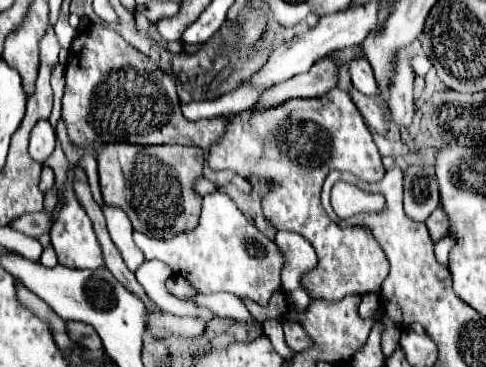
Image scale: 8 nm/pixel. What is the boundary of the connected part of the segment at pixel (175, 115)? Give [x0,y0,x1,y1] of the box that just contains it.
[62,23,230,149]

